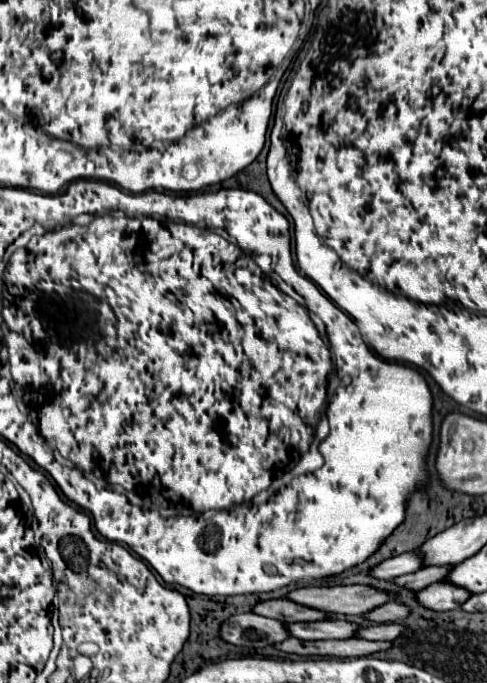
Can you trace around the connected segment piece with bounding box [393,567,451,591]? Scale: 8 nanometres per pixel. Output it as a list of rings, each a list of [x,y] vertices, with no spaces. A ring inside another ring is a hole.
[[[423,567],[419,571],[415,571],[415,573],[409,573],[409,575],[403,575],[403,577],[393,579],[393,583],[397,587],[409,589],[409,591],[421,591],[423,587],[441,581],[449,573],[449,569],[451,567]]]

